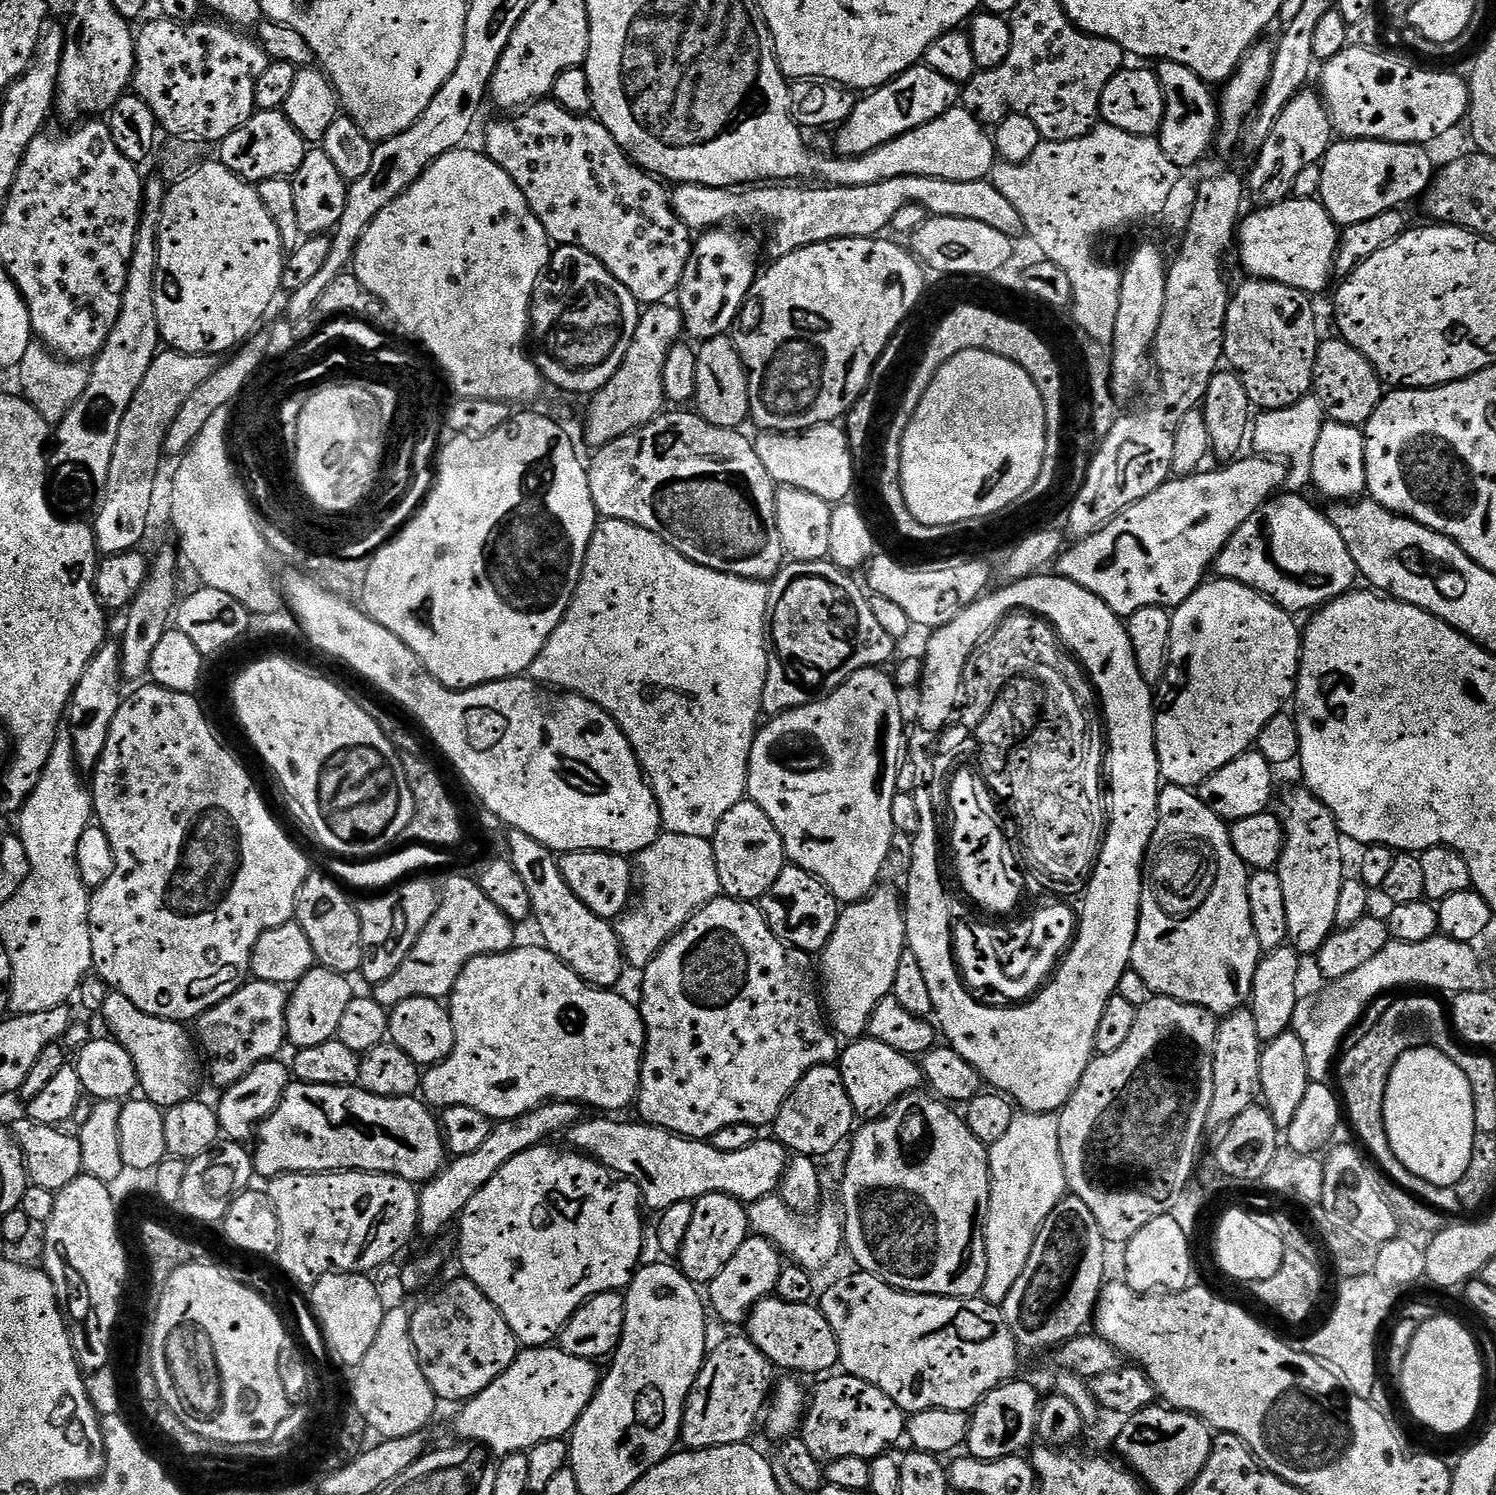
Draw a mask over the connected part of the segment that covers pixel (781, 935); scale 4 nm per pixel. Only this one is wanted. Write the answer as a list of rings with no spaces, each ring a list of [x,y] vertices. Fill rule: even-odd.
[[[785,866],[782,874],[778,874],[778,882],[774,882],[774,886],[770,886],[768,893],[758,901],[758,907],[778,939],[809,954],[823,952],[842,911],[836,897],[824,887],[823,882],[795,866]]]

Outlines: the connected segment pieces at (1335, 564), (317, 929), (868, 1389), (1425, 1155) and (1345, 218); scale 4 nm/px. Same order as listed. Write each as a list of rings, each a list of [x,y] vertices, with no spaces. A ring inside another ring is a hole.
[[[1296,494],[1283,495],[1273,497],[1238,528],[1217,556],[1214,570],[1223,579],[1238,581],[1262,593],[1285,612],[1310,612],[1351,591],[1355,587],[1354,580],[1357,580],[1359,572],[1354,558],[1345,546],[1342,534],[1330,523],[1327,515]]]
[[[316,870],[309,871],[306,882],[302,882],[302,890],[298,890],[294,922],[302,926],[310,947],[314,949],[319,967],[337,972],[339,976],[351,977],[359,973],[364,961],[364,948],[360,945],[362,930],[358,922],[356,904],[348,901],[347,894],[343,892],[345,889],[329,876],[323,876]]]
[[[832,1374],[821,1379],[819,1381],[821,1384],[813,1392],[810,1392],[810,1403],[807,1405],[802,1423],[803,1440],[807,1449],[810,1450],[810,1454],[819,1462],[837,1460],[838,1458],[862,1458],[871,1461],[872,1456],[886,1451],[888,1444],[898,1443],[900,1436],[902,1440],[906,1432],[906,1413],[885,1392],[878,1390],[878,1386],[857,1376],[836,1375]]]
[[[1412,1048],[1398,1058],[1386,1086],[1384,1122],[1390,1146],[1405,1173],[1413,1172],[1436,1188],[1455,1189],[1470,1166],[1470,1154],[1474,1150],[1474,1094],[1470,1082],[1466,1082],[1466,1074],[1446,1054],[1433,1048]]]
[[[1337,139],[1320,161],[1322,182],[1318,199],[1338,226],[1354,226],[1386,210],[1408,206],[1432,184],[1434,167],[1429,149],[1423,144],[1403,144],[1389,140]]]

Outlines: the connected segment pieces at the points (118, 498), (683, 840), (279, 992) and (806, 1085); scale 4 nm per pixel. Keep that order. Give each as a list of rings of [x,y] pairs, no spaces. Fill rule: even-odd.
[[[164,350],[158,353],[153,360],[142,384],[140,384],[118,430],[116,446],[114,446],[113,456],[107,476],[107,482],[103,487],[102,504],[93,521],[93,532],[96,536],[97,551],[101,555],[116,555],[127,551],[133,551],[140,546],[142,538],[148,528],[148,520],[154,502],[156,492],[156,480],[160,468],[160,460],[163,459],[164,444],[166,434],[177,417],[178,410],[182,408],[194,390],[202,386],[210,378],[210,374],[217,371],[220,360],[217,355],[209,354],[190,355],[188,353],[177,352],[175,350]]]
[[[664,832],[649,848],[640,851],[638,860],[638,895],[628,911],[615,921],[614,927],[625,961],[636,970],[643,970],[660,953],[664,943],[722,891],[709,838]]]
[[[252,978],[237,992],[230,994],[230,998],[202,1013],[195,1021],[195,1035],[203,1055],[216,1060],[216,1073],[213,1074],[212,1080],[217,1084],[217,1089],[229,1088],[258,1062],[281,1055],[280,1047],[285,1047],[286,1044],[286,1010],[289,995],[289,989],[285,985]],[[232,1056],[240,1056],[240,1060],[232,1060]]]
[[[823,1064],[810,1069],[798,1082],[798,1086],[794,1086],[774,1121],[774,1136],[789,1153],[821,1158],[820,1156],[834,1151],[844,1139],[845,1143],[853,1135],[857,1120],[839,1067]]]

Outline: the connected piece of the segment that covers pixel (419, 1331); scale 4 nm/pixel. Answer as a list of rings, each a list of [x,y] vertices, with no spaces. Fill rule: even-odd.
[[[467,1278],[459,1279],[450,1281],[441,1292],[434,1293],[425,1304],[418,1305],[416,1309],[413,1307],[410,1312],[410,1338],[414,1342],[418,1366],[422,1366],[422,1374],[426,1374],[426,1382],[430,1382],[430,1390],[440,1402],[472,1400],[512,1365],[518,1351],[517,1338],[494,1303],[474,1282]]]

